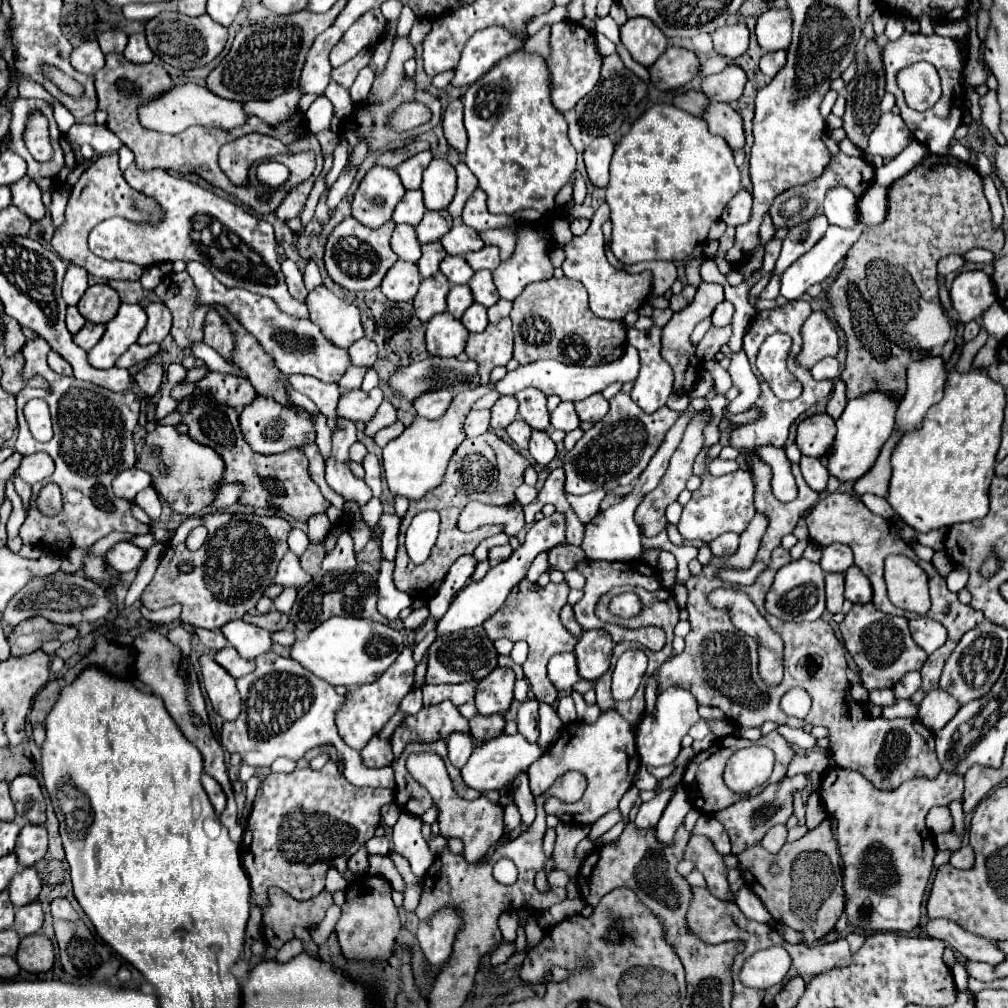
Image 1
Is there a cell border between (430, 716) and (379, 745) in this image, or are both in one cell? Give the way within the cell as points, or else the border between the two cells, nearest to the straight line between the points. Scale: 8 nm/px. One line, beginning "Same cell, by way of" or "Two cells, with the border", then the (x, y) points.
Two cells, with the border (395, 758), (395, 755), (393, 755), (393, 745), (391, 745), (391, 737), (393, 736), (395, 729), (402, 723), (402, 720), (406, 716)

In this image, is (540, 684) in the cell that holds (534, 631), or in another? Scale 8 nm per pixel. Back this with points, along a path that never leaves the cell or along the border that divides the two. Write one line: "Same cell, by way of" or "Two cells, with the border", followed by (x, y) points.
Same cell, by way of (538, 658)

